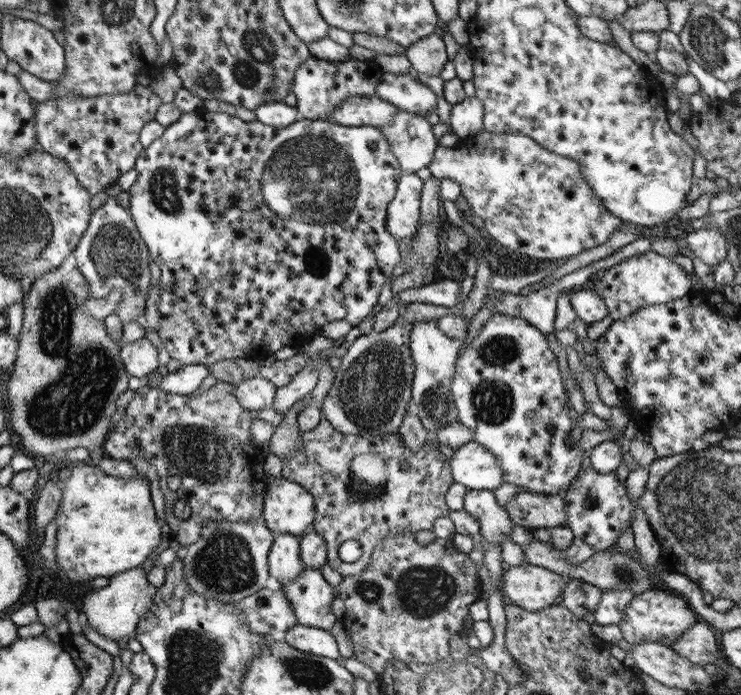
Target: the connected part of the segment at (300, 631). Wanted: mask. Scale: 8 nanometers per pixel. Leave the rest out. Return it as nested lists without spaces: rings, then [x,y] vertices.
[[[296,623],[281,636],[287,645],[297,651],[339,660],[335,640],[327,630]]]

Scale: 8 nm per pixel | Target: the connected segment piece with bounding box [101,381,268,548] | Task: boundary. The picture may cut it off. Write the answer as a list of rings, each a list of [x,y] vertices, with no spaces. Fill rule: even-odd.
[[[217,381],[213,386],[207,388],[207,390],[200,394],[195,393],[188,396],[187,394],[173,394],[165,392],[164,390],[158,389],[157,387],[142,386],[134,390],[134,395],[126,406],[124,411],[123,419],[119,422],[114,423],[113,431],[106,435],[106,439],[102,444],[102,452],[107,457],[111,457],[115,460],[127,460],[135,455],[143,455],[147,457],[147,460],[156,466],[158,477],[162,482],[167,480],[169,476],[177,476],[179,478],[179,487],[176,490],[169,490],[163,488],[164,502],[164,518],[168,526],[172,530],[173,539],[178,543],[179,546],[184,548],[189,544],[193,544],[199,537],[202,526],[208,520],[223,520],[227,522],[248,522],[252,518],[262,518],[262,506],[263,506],[263,495],[267,486],[267,475],[263,471],[263,461],[265,460],[266,453],[260,448],[256,447],[251,442],[249,437],[249,426],[251,426],[251,420],[255,420],[257,411],[245,410],[235,398],[235,387],[229,383],[223,381]],[[176,500],[184,500],[188,506],[190,506],[190,513],[186,519],[178,519],[172,512],[173,504]]]

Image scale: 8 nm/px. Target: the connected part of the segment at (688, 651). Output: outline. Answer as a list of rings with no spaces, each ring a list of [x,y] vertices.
[[[698,621],[690,626],[671,646],[671,650],[689,660],[691,664],[703,665],[719,663],[721,647],[718,646],[718,633],[705,622]]]

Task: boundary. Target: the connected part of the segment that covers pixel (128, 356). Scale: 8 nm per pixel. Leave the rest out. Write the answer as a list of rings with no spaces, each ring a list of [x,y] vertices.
[[[145,337],[120,348],[119,356],[128,376],[142,379],[158,364],[157,349]]]

